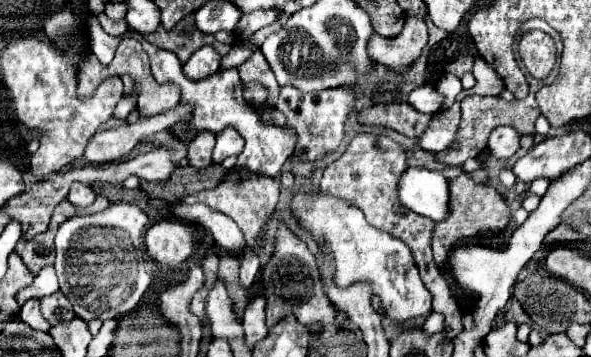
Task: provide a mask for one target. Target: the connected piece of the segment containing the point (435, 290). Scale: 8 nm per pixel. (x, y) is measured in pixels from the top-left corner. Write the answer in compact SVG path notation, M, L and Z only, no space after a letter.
M356 134L352 138L352 142L348 144L346 152L324 170L324 176L320 182L320 194L342 198L342 200L348 200L350 204L356 204L364 212L366 222L370 226L386 230L388 234L402 240L412 250L412 256L420 270L422 282L430 290L432 310L442 312L446 316L446 336L454 338L456 334L462 332L462 322L460 322L462 312L450 294L446 278L438 272L438 266L432 258L430 236L432 236L434 220L428 220L426 216L420 216L414 212L408 212L406 208L400 208L396 204L396 180L400 178L400 172L404 172L404 166L406 166L406 152L394 140L390 140L384 134L380 134L380 136Z

